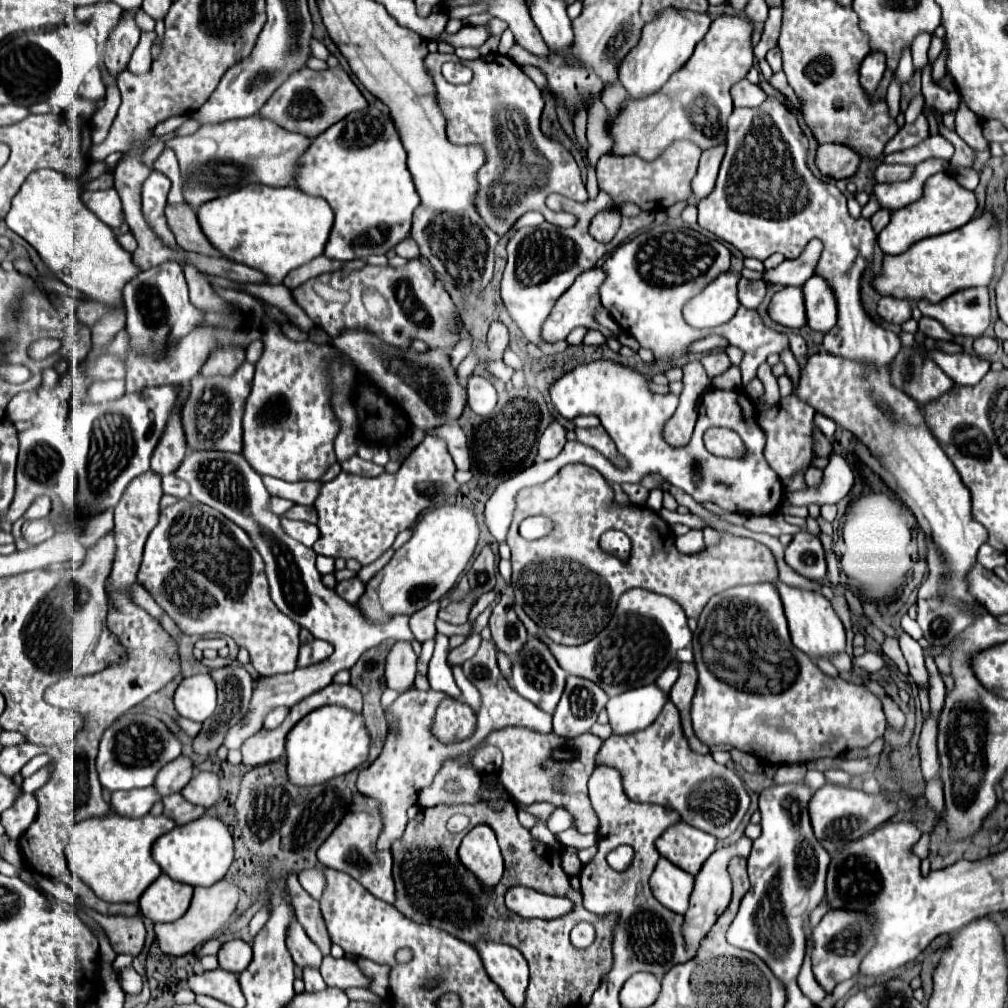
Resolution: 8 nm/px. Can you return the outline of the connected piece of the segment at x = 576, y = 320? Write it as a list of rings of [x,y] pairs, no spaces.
[[[592,268],[584,274],[580,274],[576,278],[576,282],[558,298],[556,306],[552,308],[552,314],[548,316],[548,320],[544,322],[542,326],[542,340],[548,342],[548,344],[554,344],[554,342],[560,342],[560,340],[566,340],[566,336],[578,328],[578,326],[584,326],[584,328],[590,328],[590,330],[602,330],[606,336],[612,336],[612,332],[604,330],[600,324],[596,324],[594,320],[594,310],[600,306],[600,296],[598,296],[598,288],[600,284],[604,282],[604,272],[600,268]]]

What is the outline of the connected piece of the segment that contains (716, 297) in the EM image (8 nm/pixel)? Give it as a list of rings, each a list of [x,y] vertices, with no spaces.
[[[724,272],[714,282],[708,284],[698,296],[694,296],[684,306],[684,320],[694,328],[716,328],[728,322],[740,302],[738,302],[738,282],[740,272]]]

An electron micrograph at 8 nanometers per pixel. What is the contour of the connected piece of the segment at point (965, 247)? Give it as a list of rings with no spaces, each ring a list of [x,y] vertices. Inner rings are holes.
[[[988,210],[964,230],[954,230],[952,234],[942,234],[940,238],[925,238],[916,242],[910,250],[900,256],[884,256],[882,272],[876,278],[874,286],[880,294],[908,298],[908,300],[930,300],[940,302],[954,294],[956,290],[988,286],[994,278],[996,256],[1000,254],[1000,222]]]

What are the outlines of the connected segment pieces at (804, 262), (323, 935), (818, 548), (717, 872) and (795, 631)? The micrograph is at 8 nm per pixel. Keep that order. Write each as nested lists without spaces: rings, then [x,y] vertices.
[[[820,240],[808,242],[806,250],[796,260],[784,260],[774,270],[768,270],[764,280],[772,284],[782,284],[782,286],[802,286],[810,276],[814,276],[816,262],[820,260],[822,248],[824,246]]]
[[[290,872],[286,878],[286,888],[292,894],[292,904],[296,910],[296,918],[302,924],[302,928],[306,930],[308,938],[320,948],[322,954],[330,954],[330,938],[326,932],[326,922],[320,914],[320,906],[316,900],[312,900],[304,888],[298,882],[298,874]]]
[[[796,534],[790,548],[786,548],[786,564],[808,580],[822,580],[826,576],[822,544],[810,534]]]
[[[718,848],[716,852],[712,852],[712,858],[708,858],[708,862],[704,862],[700,872],[694,876],[694,890],[690,896],[690,908],[684,914],[684,938],[688,942],[688,952],[692,956],[696,954],[700,940],[708,934],[708,930],[714,926],[714,922],[720,918],[720,914],[730,904],[730,898],[732,898],[732,880],[728,874],[730,858],[732,858],[730,848]]]
[[[780,580],[776,582],[776,586],[780,590],[780,598],[782,598],[782,604],[784,604],[786,618],[788,618],[792,642],[798,650],[802,650],[804,654],[808,654],[814,660],[818,660],[818,658],[832,660],[832,656],[846,650],[844,626],[842,626],[840,618],[836,616],[836,612],[832,610],[832,604],[820,592],[806,592],[806,590],[790,588],[790,586],[782,584]]]

